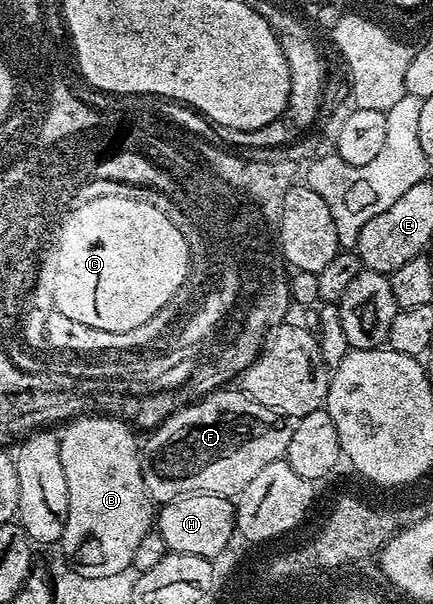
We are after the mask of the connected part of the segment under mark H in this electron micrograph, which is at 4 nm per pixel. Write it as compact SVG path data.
M183 495L179 499L173 499L169 503L164 504L156 512L155 515L155 529L158 533L163 537L163 541L165 542L166 548L170 552L177 552L179 554L197 554L201 558L205 558L207 560L213 561L216 560L216 555L220 553L221 550L224 549L225 546L229 543L229 538L234 538L235 535L235 511L231 506L230 500L228 498L222 497L220 495Z

